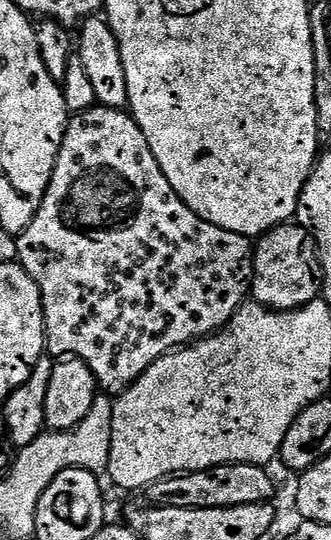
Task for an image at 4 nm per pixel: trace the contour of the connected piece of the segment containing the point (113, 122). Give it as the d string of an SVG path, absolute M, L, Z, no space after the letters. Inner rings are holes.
M99 104L92 106L88 110L83 110L80 114L72 114L71 117L69 117L68 127L64 129L64 139L62 140L60 151L56 157L56 167L52 173L52 179L48 185L46 196L42 200L42 204L38 208L34 220L28 225L28 229L16 238L16 253L18 255L19 265L23 266L24 271L31 276L34 280L34 284L38 284L38 292L42 300L42 312L44 313L44 345L47 353L51 354L53 359L56 360L80 358L88 365L90 372L94 372L97 387L108 396L115 396L126 392L126 388L130 388L134 385L142 376L142 372L146 372L146 368L150 368L150 364L154 364L154 360L171 354L174 350L191 346L193 342L198 342L201 338L208 338L212 334L217 334L217 332L223 330L224 327L228 325L230 319L238 312L238 308L244 305L252 289L252 273L254 272L254 260L252 259L253 249L253 239L244 238L238 232L226 232L226 228L218 228L214 224L202 220L202 216L198 216L194 213L193 210L180 199L178 192L174 192L174 188L170 188L170 180L166 180L162 168L158 168L158 160L154 160L154 152L150 152L150 144L146 144L146 136L142 136L142 128L138 128L138 124L133 120L128 110L115 110L114 108L106 108Z

